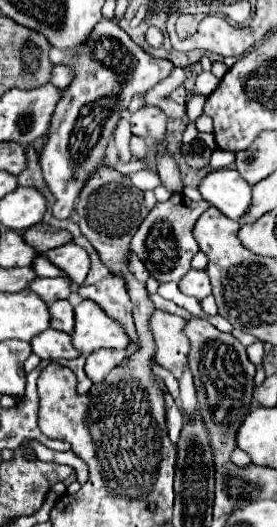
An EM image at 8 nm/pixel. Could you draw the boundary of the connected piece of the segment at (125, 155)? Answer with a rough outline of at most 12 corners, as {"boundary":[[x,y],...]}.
{"boundary":[[127,117],[114,131],[119,161],[132,160],[129,141],[132,136]]}

